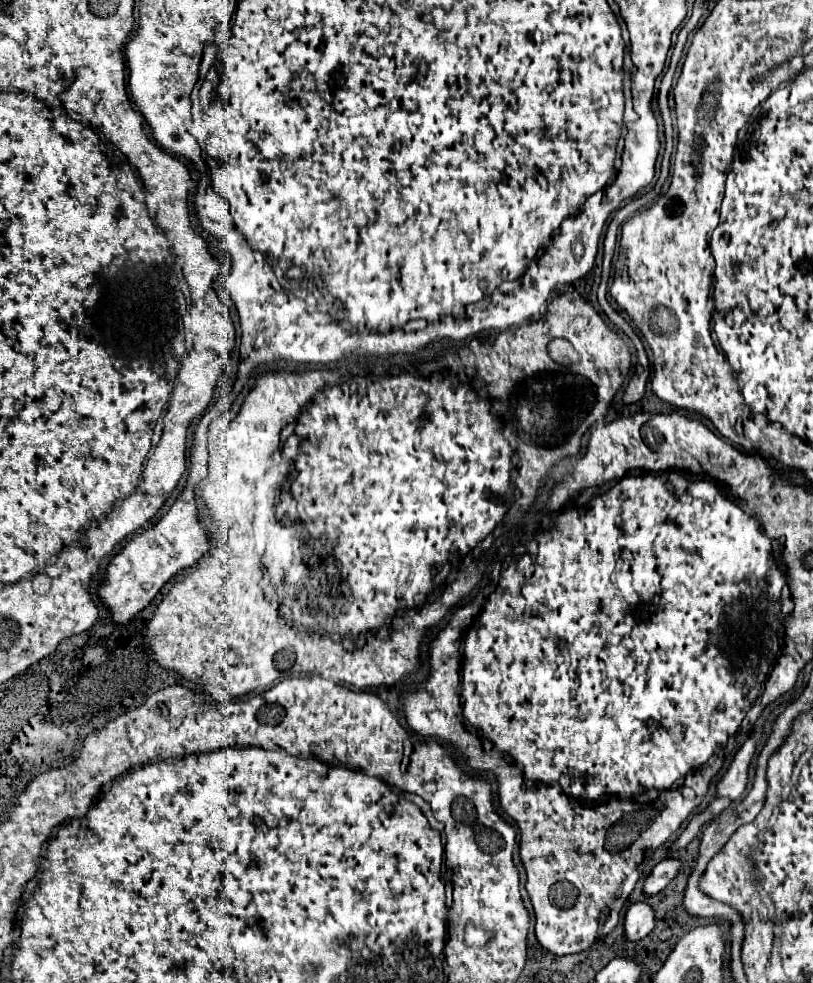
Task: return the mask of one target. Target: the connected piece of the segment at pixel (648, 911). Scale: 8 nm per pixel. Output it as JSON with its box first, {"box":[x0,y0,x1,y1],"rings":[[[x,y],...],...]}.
{"box":[625,902,655,940],"rings":[[[635,902],[625,914],[625,936],[629,940],[641,940],[655,928],[655,910],[649,902]]]}

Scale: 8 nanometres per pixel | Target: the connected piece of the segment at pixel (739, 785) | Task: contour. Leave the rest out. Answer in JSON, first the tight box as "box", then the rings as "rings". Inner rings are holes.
{"box":[717,738,757,800],"rings":[[[749,738],[739,752],[735,754],[729,770],[717,784],[717,796],[725,796],[729,800],[739,800],[741,794],[745,792],[747,786],[747,776],[749,776],[749,764],[753,760],[753,754],[757,750],[757,740]]]}

